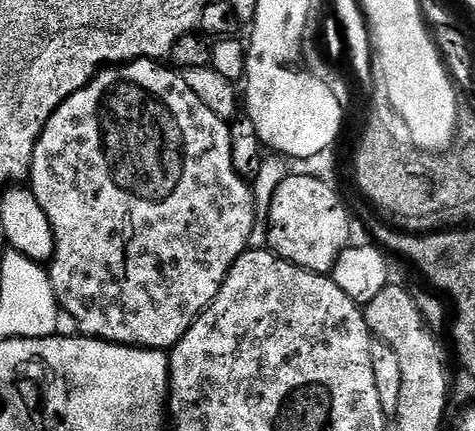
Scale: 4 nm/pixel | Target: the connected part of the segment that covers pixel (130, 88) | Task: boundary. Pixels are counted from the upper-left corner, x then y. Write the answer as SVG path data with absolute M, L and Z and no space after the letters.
M144 59L107 67L96 73L84 89L69 95L69 99L65 99L65 103L53 111L49 123L45 123L37 139L29 188L37 203L41 203L41 211L49 215L49 227L53 227L55 254L51 256L49 272L55 298L59 300L60 310L73 315L80 334L95 337L99 341L111 341L114 345L170 351L207 310L209 303L213 303L235 260L247 252L257 220L257 206L252 186L233 167L230 124L213 115L213 111L209 111L209 107L205 107L205 103L193 95L183 76L174 68L164 65L155 59Z

